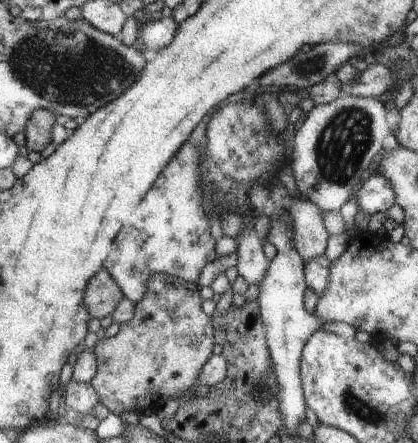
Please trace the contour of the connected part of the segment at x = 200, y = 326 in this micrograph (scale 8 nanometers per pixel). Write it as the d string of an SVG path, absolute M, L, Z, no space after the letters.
M153 274L149 280L147 280L147 294L143 296L139 302L135 302L135 312L133 318L129 322L125 322L120 326L120 330L113 337L104 337L99 339L93 347L93 352L96 352L97 361L98 361L98 372L95 374L95 378L90 382L90 385L95 389L95 392L98 393L99 402L104 404L110 413L120 415L123 412L131 412L131 410L136 411L138 414L149 413L150 411L157 412L162 404L167 403L170 398L181 398L185 399L185 394L195 387L195 382L201 374L203 366L207 363L207 360L211 359L211 350L215 346L215 334L213 334L213 325L211 324L211 319L207 314L203 314L201 310L201 296L199 294L201 288L195 286L195 282L183 282L175 276L169 276L169 274Z

